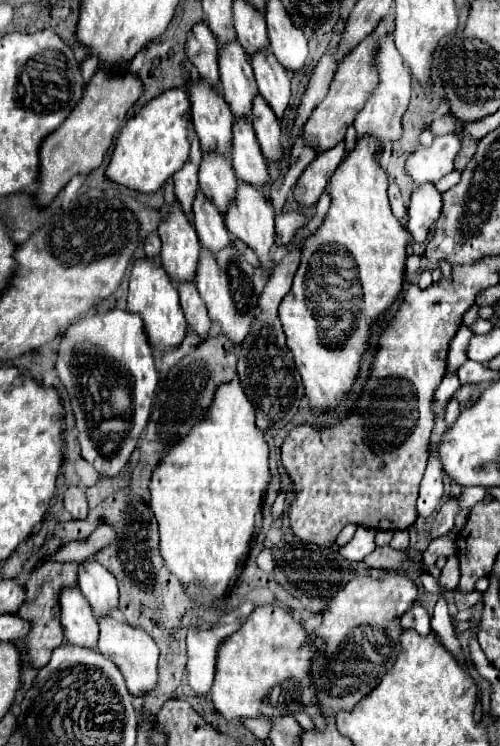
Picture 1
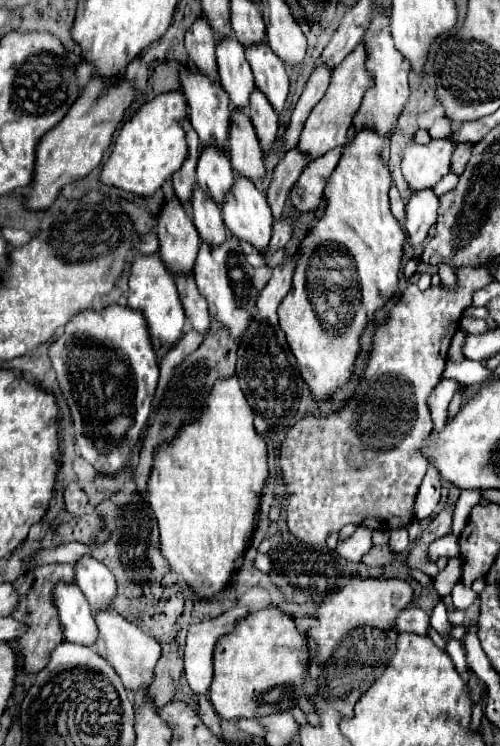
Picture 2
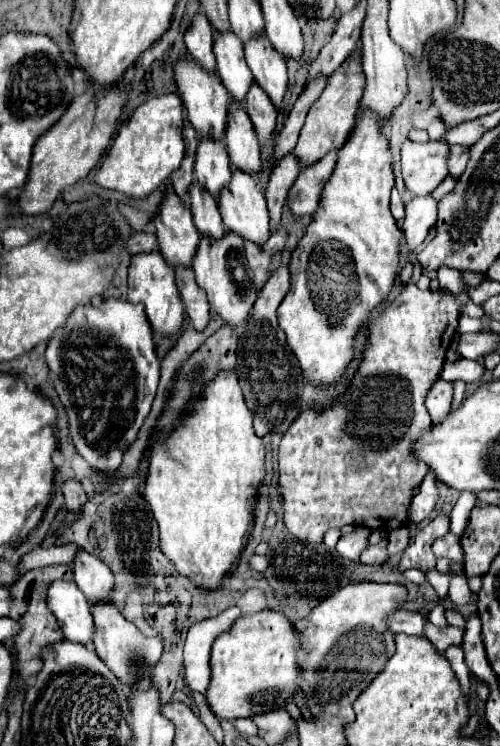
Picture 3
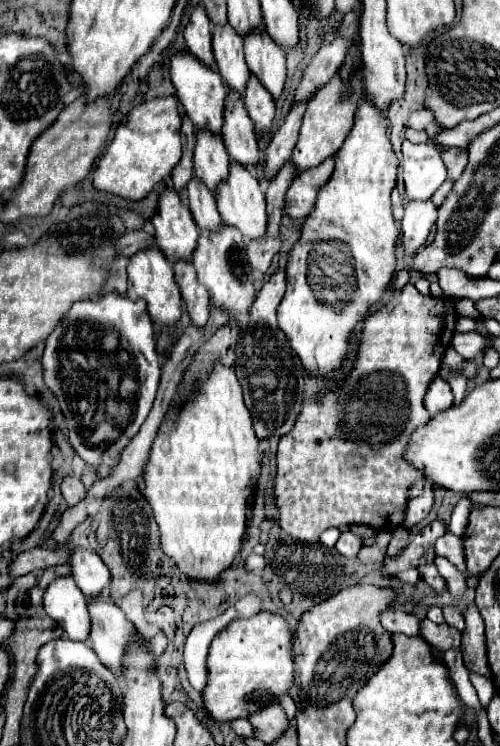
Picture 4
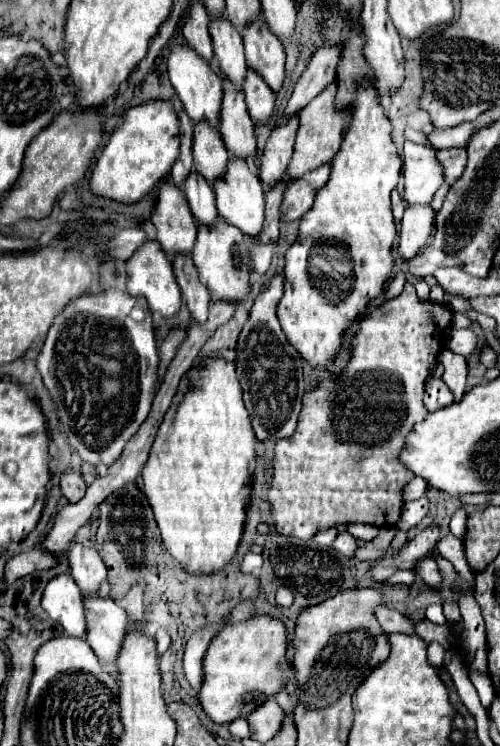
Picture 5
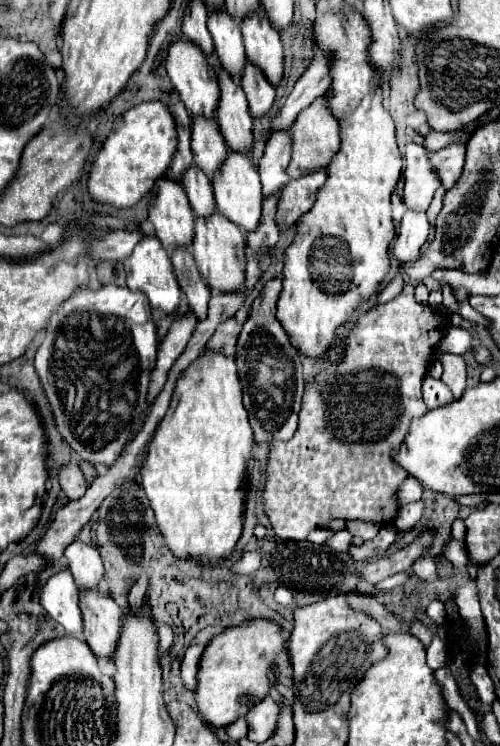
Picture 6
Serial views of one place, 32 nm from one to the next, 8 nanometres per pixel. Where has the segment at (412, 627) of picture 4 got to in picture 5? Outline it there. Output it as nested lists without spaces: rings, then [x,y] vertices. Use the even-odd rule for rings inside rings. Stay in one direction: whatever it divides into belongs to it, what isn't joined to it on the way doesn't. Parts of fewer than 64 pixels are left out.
[[[382,606],[378,612],[378,620],[380,620],[380,626],[392,634],[392,632],[402,632],[402,634],[414,634],[414,620],[408,618],[406,614],[398,612],[398,610],[392,610],[388,606]]]

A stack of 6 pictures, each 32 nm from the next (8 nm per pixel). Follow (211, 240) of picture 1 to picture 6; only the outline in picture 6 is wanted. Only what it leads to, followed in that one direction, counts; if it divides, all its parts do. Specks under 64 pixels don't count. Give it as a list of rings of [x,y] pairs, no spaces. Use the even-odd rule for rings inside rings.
[[[192,166],[192,172],[184,176],[184,192],[190,200],[190,206],[196,216],[210,218],[216,212],[214,204],[214,192],[212,192],[212,182],[204,172],[196,172],[196,166]]]

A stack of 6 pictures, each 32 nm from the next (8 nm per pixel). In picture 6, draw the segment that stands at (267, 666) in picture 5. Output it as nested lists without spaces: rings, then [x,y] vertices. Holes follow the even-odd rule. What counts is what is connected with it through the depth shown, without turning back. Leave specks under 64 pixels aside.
[[[256,618],[240,626],[228,626],[214,636],[200,660],[200,686],[196,688],[196,702],[202,716],[214,726],[228,726],[246,716],[260,700],[264,700],[278,678],[272,672],[276,656],[284,652],[282,626],[274,620]]]

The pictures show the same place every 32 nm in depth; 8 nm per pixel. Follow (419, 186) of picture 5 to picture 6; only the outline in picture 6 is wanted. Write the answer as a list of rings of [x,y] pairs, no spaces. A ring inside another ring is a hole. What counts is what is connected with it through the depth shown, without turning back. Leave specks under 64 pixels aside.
[[[408,142],[404,152],[404,194],[408,208],[428,208],[440,186],[438,170],[430,164],[430,152],[422,144]]]

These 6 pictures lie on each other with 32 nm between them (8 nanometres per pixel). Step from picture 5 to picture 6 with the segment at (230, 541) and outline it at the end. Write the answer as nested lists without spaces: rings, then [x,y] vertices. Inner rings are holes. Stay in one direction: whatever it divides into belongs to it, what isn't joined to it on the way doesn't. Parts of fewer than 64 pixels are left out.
[[[200,354],[178,378],[174,400],[156,428],[140,470],[158,528],[176,558],[216,568],[232,556],[242,534],[252,446],[254,434],[242,404],[234,358]]]

